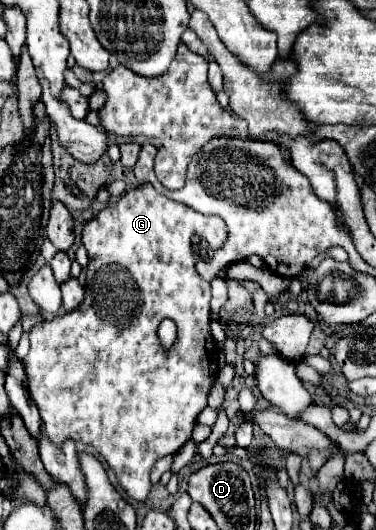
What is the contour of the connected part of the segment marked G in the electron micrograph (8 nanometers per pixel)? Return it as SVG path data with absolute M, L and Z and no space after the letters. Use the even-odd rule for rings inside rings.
M141 184L135 190L129 190L125 196L121 196L119 202L109 204L107 208L103 208L91 222L85 224L83 228L83 246L89 252L89 266L87 266L87 284L85 284L85 300L79 308L75 308L73 312L67 312L63 316L53 318L51 322L41 322L35 324L29 332L29 342L31 342L31 350L23 360L25 366L25 376L29 380L29 394L33 396L35 404L39 406L41 418L43 418L43 428L47 438L57 444L63 446L65 440L75 440L75 442L83 442L93 446L109 464L109 468L115 472L117 482L121 484L121 488L135 500L145 500L149 490L151 490L151 482L149 482L149 472L155 464L155 460L167 456L167 454L175 454L179 452L179 448L191 438L193 426L197 422L199 412L207 406L207 394L209 388L213 386L215 378L217 378L217 370L219 370L219 354L217 354L217 346L211 338L209 332L209 300L211 300L211 286L209 282L205 282L197 270L195 270L195 252L193 252L193 238L199 236L203 240L205 234L205 244L209 244L211 248L219 248L225 242L225 222L217 216L205 216L199 214L197 210L169 200L163 194L157 194L157 190L151 184ZM171 318L177 324L177 340L171 346L169 352L163 350L159 336L157 336L157 328L161 324L161 320Z

